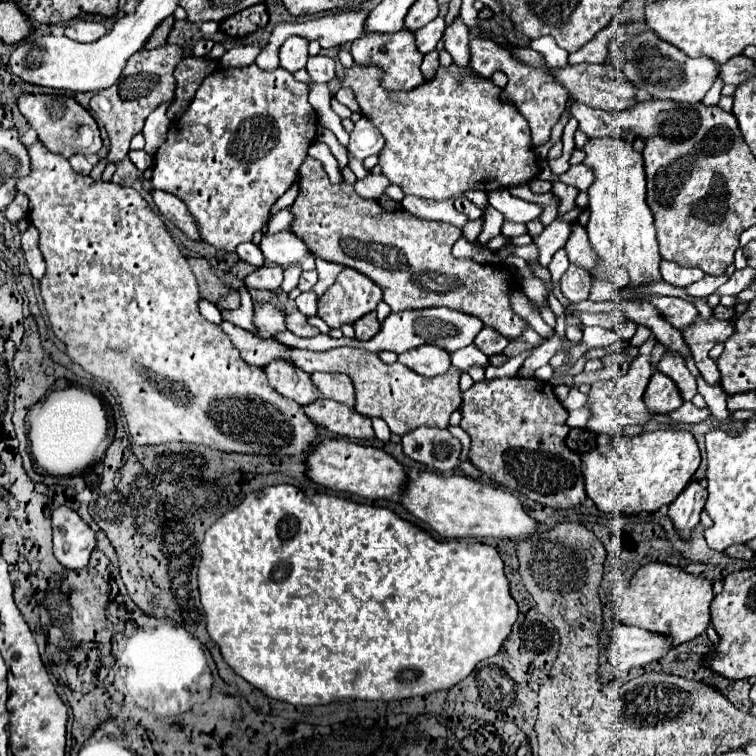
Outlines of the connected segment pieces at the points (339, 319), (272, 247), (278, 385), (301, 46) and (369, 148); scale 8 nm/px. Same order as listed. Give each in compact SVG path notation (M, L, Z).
M345 266L337 282L319 300L317 316L331 328L339 328L345 322L353 324L357 318L373 312L381 298L383 290L371 278Z
M279 232L275 236L265 236L259 244L265 260L279 264L279 266L289 266L297 264L301 258L309 254L305 244L293 234L293 232Z
M273 360L263 370L271 388L281 396L295 400L301 406L307 406L319 398L319 390L311 384L311 376L301 368L295 368L291 362Z
M289 36L279 50L279 58L281 68L287 68L289 72L305 68L309 58L309 42L303 40L301 36Z
M361 116L361 120L355 122L355 130L351 132L351 142L347 148L357 160L363 160L371 154L379 154L379 150L383 148L383 136L371 124L371 120Z

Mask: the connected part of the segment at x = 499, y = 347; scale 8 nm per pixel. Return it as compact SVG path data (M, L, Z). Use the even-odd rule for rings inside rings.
M483 328L483 330L477 334L477 338L475 338L473 344L475 344L483 354L493 356L493 354L501 354L501 352L503 352L503 348L509 344L509 338L499 336L499 332L495 332L493 328Z

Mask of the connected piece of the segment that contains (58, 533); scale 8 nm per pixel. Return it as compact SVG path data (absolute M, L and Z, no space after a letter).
M59 506L53 516L53 552L65 568L85 568L89 554L97 546L95 530L79 516L79 512Z

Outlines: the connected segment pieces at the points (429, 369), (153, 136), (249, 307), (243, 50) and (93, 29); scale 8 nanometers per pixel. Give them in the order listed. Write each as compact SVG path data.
M431 344L411 348L403 354L399 354L399 362L427 378L439 376L451 368L451 356L443 348L435 348Z
M163 104L163 106L159 106L159 110L155 110L149 118L147 118L147 122L145 122L145 128L143 128L143 136L145 136L145 140L147 140L147 144L145 144L145 152L147 154L155 154L157 152L157 148L163 144L163 140L165 140L165 134L167 134L167 130L169 130L169 118L165 116L165 112L167 112L167 104Z
M243 286L239 290L241 294L241 306L237 310L221 310L221 316L223 320L229 320L245 330L251 330L251 333L255 332L255 326L253 326L253 300L251 300L251 294L249 290Z
M237 46L227 50L219 62L223 68L243 68L247 64L253 64L259 52L261 52L261 46Z
M79 16L71 22L67 22L65 26L65 36L71 36L77 42L93 42L99 40L103 34L107 32L105 24L101 22L101 18L93 18L93 16Z

